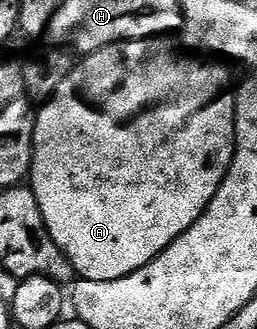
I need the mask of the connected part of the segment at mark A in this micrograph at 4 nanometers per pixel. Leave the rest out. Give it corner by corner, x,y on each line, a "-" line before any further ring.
160,36
137,38
134,42
114,42
97,52
80,57
61,88
57,88
54,96
42,103
35,114
29,185
37,196
37,204
41,208
45,228
49,228
49,236
53,236
57,248
61,248
80,279
88,278
98,282
121,280
145,268
158,254
165,252
169,244
176,242
184,232
193,228
193,224
197,224
199,217
209,208
213,196
217,196
217,188
221,188
231,167
235,155
236,91
233,89
233,78
227,75
228,67
222,61
210,57
198,58
195,54
186,54
171,40
170,37

